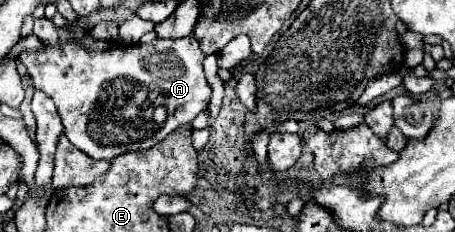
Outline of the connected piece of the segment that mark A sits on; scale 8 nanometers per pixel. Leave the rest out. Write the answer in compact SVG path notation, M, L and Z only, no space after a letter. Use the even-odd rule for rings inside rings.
M35 19L33 33L45 43L43 51L25 51L19 55L21 63L27 67L29 77L35 89L45 91L55 101L59 117L65 127L65 137L81 151L85 151L93 159L113 159L125 151L139 151L149 149L175 131L183 123L191 123L209 103L211 87L203 75L203 59L205 53L193 37L185 39L153 39L151 43L135 43L135 45L121 45L121 43L107 43L87 37L87 33L79 27L63 27L57 29L49 19ZM105 81L141 81L141 117L133 115L131 119L115 117L113 111L107 107Z

